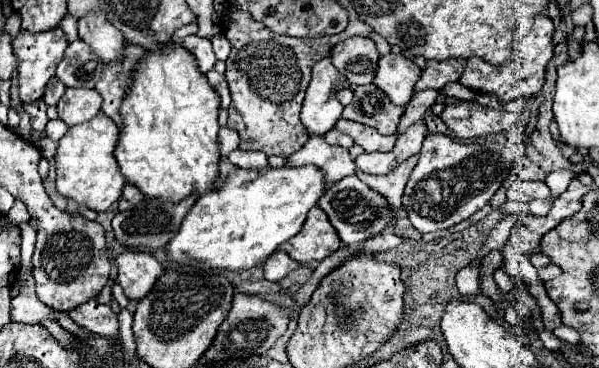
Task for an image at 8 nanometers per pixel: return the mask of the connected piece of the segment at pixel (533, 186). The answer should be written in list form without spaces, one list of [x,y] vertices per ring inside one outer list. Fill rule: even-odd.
[[[515,181],[507,189],[507,199],[529,203],[533,199],[549,199],[551,191],[543,181]]]

